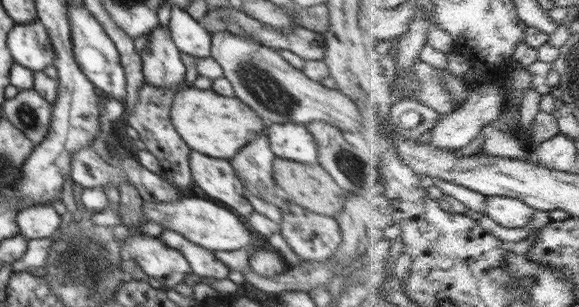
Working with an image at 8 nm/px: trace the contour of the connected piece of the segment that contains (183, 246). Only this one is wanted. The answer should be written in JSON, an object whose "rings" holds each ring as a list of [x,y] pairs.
{"rings":[[[163,233],[161,238],[168,246],[183,252],[196,275],[216,279],[228,278],[231,269],[216,258],[215,250],[196,245],[182,234]]]}

